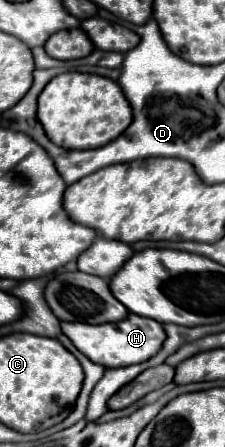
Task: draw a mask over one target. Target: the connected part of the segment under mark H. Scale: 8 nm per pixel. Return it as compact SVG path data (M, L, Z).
M129 314L121 322L113 324L85 324L85 322L61 322L61 332L73 342L73 346L85 354L95 364L101 364L105 368L119 368L119 366L131 366L149 360L155 356L165 340L163 326L151 318Z

